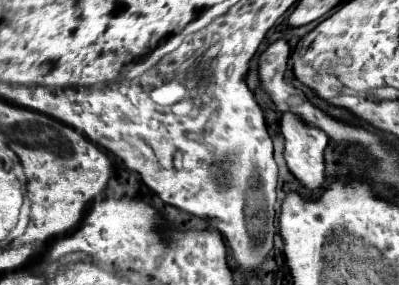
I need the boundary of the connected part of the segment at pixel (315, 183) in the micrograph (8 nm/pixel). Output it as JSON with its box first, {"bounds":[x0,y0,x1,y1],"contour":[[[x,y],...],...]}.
{"bounds":[281,115,327,193],"contour":[[[283,115],[281,117],[281,133],[285,137],[285,161],[291,171],[291,175],[311,193],[321,191],[325,183],[325,157],[323,151],[327,147],[327,135],[315,127],[307,127],[305,123],[299,123],[295,115]]]}

